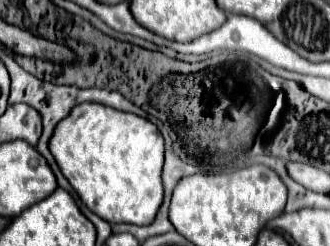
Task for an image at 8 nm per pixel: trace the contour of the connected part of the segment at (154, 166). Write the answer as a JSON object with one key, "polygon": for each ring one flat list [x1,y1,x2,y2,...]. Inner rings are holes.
{"polygon":[[81,103,73,107,69,117,65,117,51,139,51,153,61,167,61,173,69,179,69,183,79,193,81,201,97,213,107,223,133,223,133,225,147,225,159,213,163,203,163,181,161,171,165,163,165,139,155,123,143,119,135,113,119,111,101,103]]}

